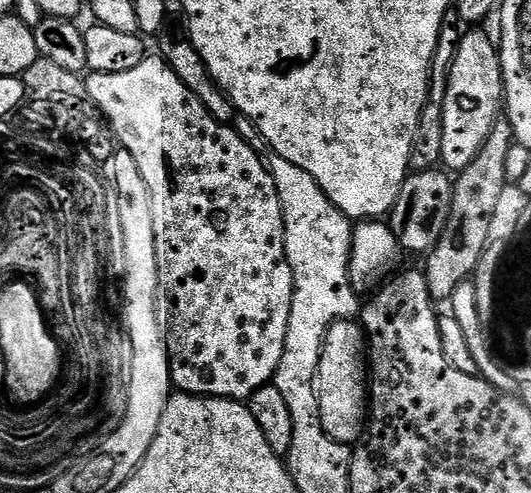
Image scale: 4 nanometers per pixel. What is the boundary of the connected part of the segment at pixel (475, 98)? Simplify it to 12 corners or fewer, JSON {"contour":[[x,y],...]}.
{"contour":[[470,28],[444,96],[441,165],[476,160],[504,110],[502,55]]}

